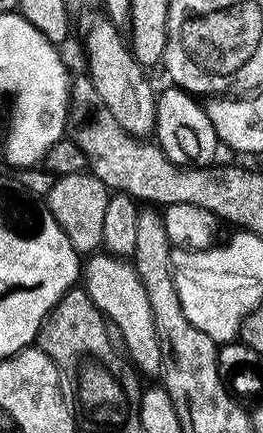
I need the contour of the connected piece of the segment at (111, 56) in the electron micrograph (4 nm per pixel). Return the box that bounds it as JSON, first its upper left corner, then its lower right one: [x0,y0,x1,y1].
[86,22,158,139]

